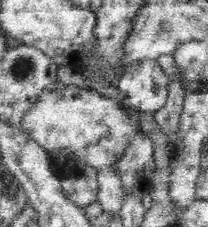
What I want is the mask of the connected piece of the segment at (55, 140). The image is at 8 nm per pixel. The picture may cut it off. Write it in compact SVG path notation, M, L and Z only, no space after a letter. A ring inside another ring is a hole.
M59 80L41 91L37 103L21 116L19 126L47 151L71 148L77 152L80 162L99 169L121 157L127 140L136 128L130 123L125 109L99 91L67 85Z

